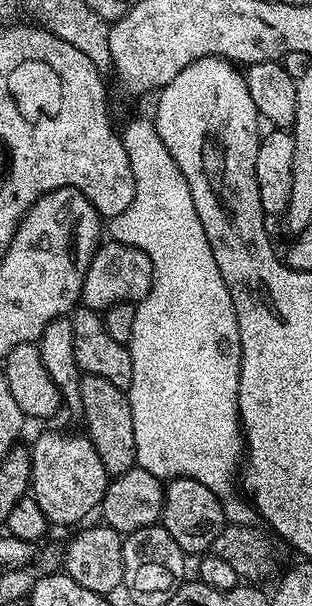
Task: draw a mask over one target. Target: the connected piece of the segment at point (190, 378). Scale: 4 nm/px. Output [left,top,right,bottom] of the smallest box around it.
[110,120,253,524]

